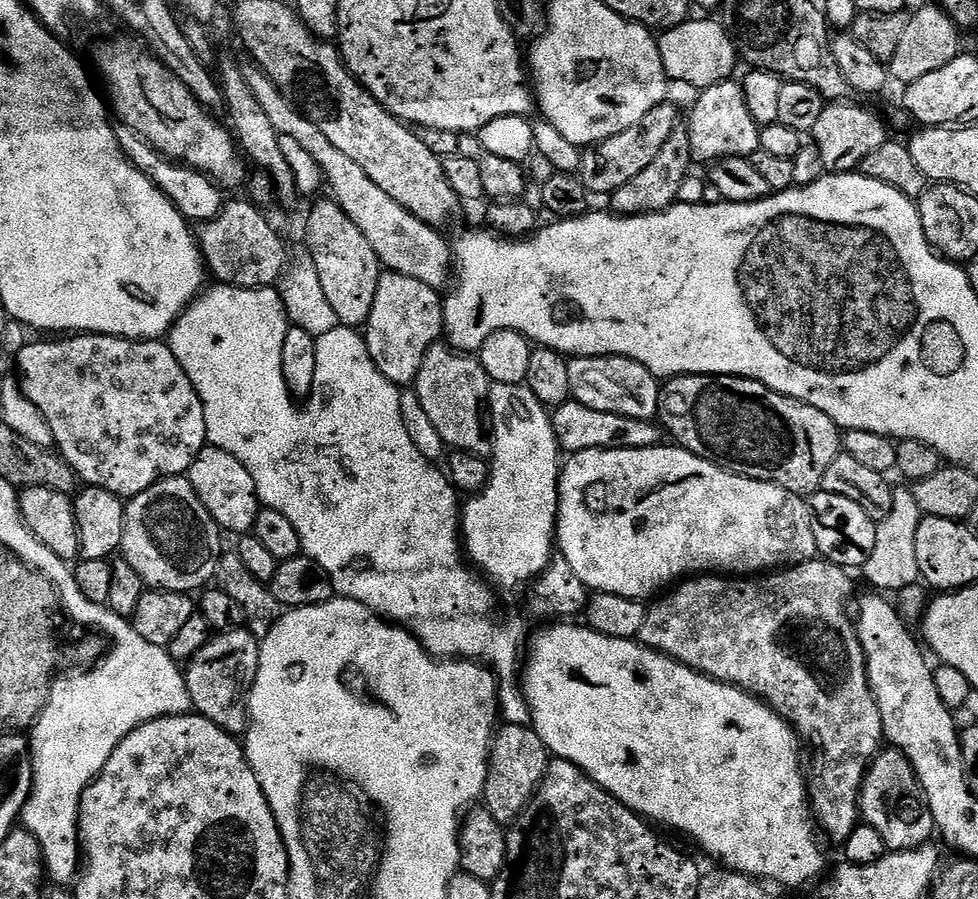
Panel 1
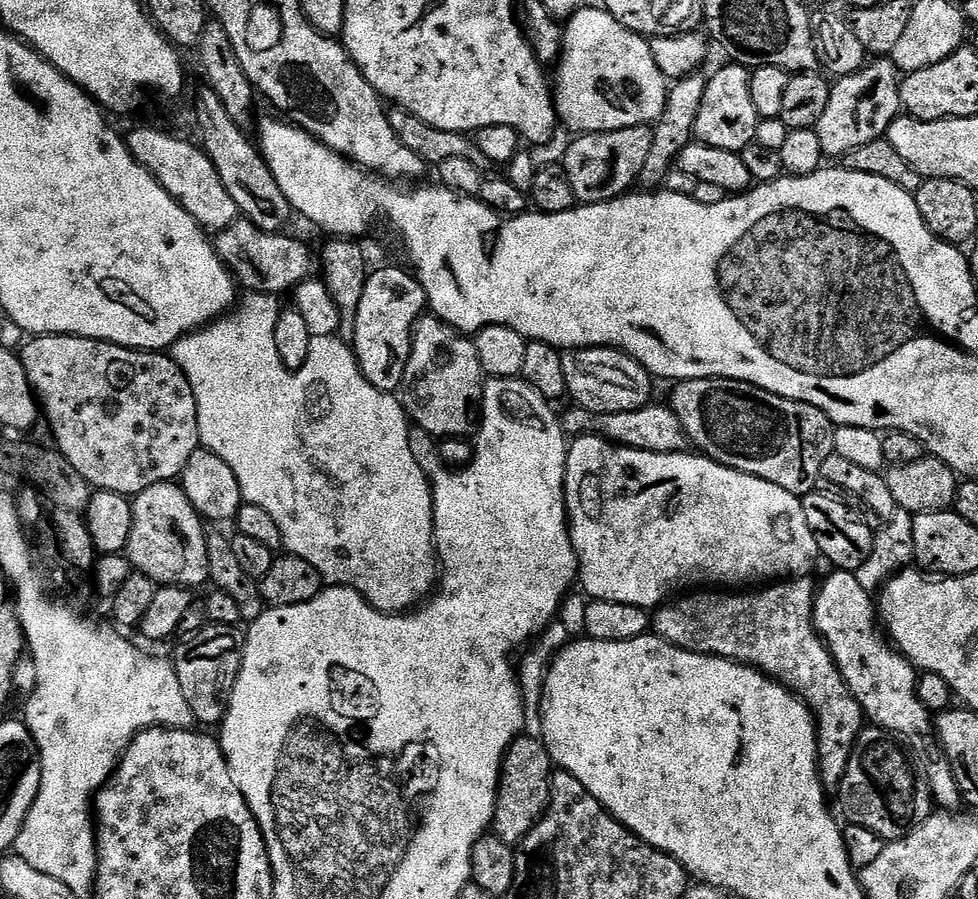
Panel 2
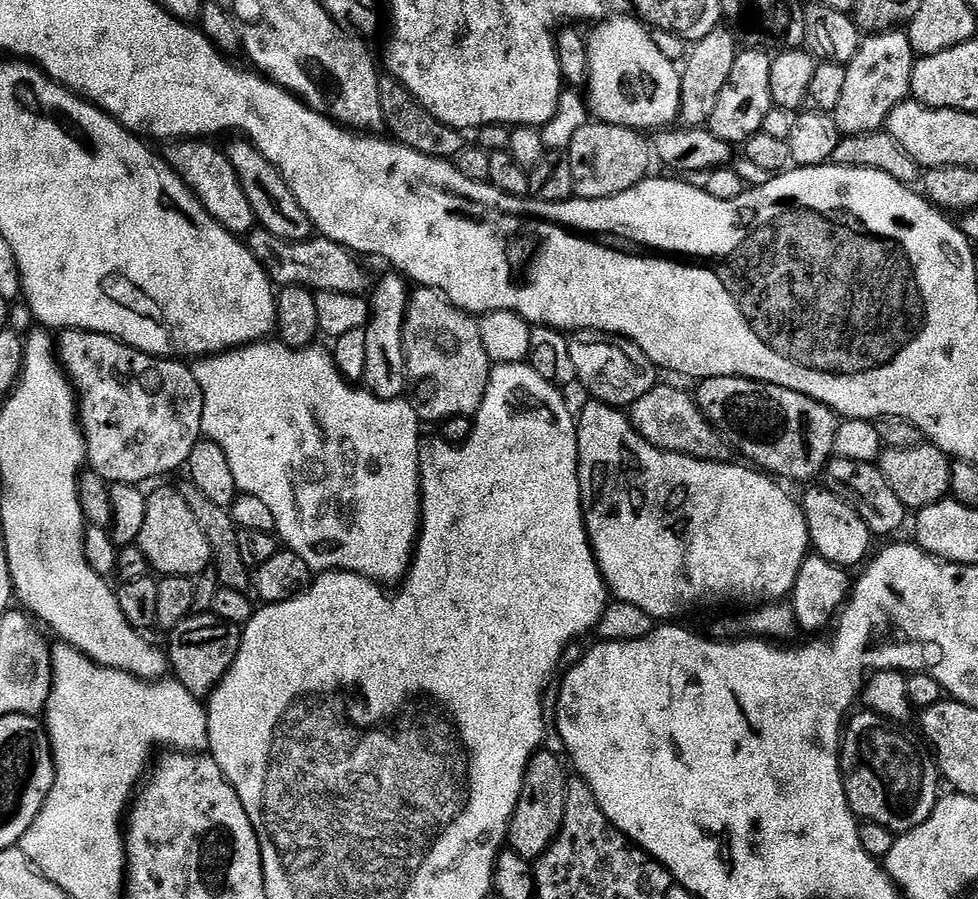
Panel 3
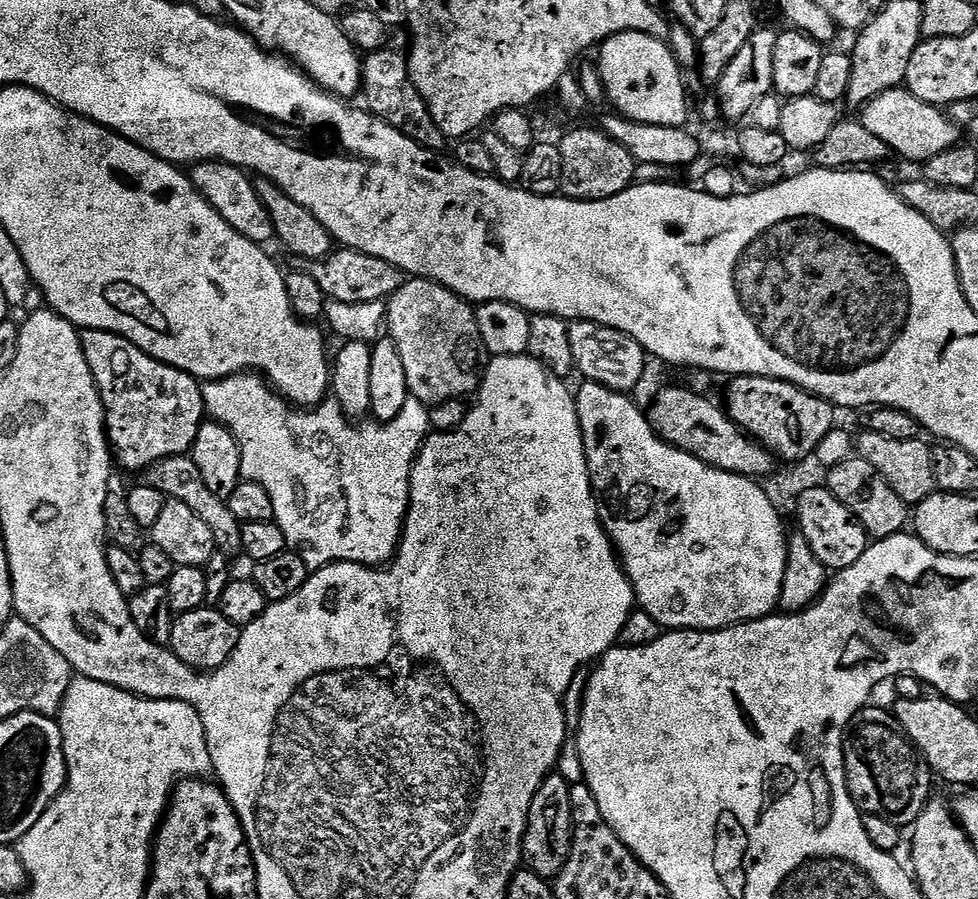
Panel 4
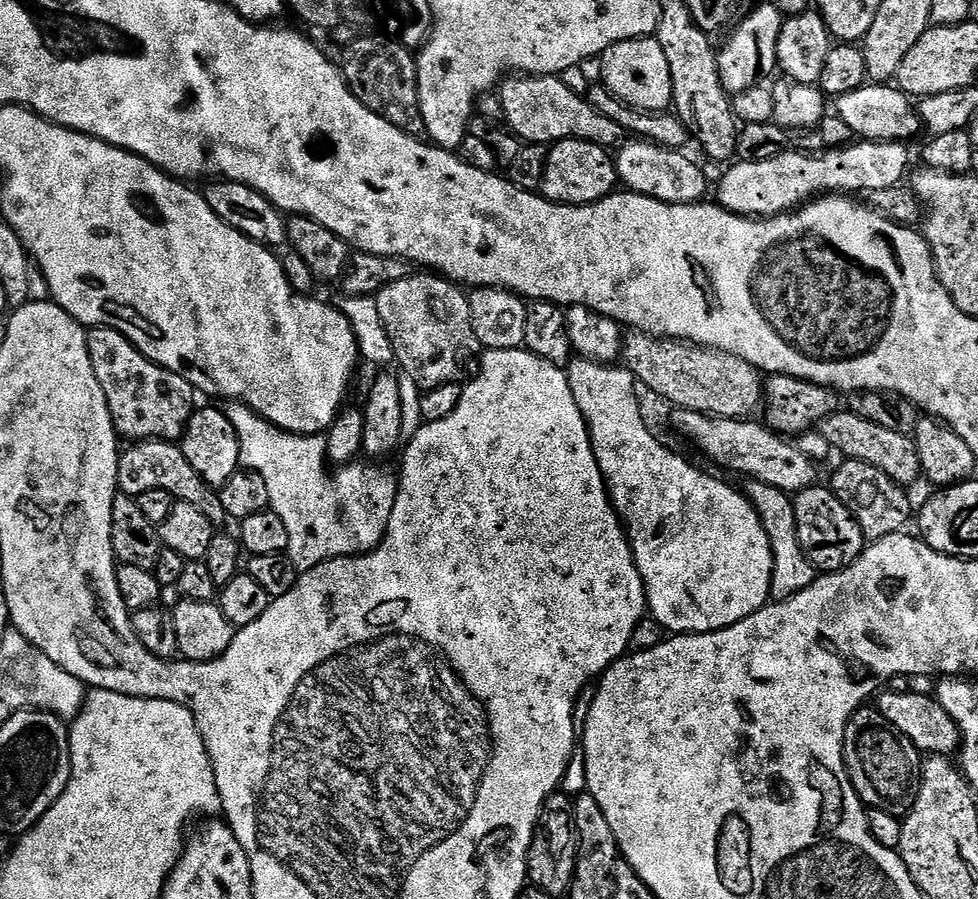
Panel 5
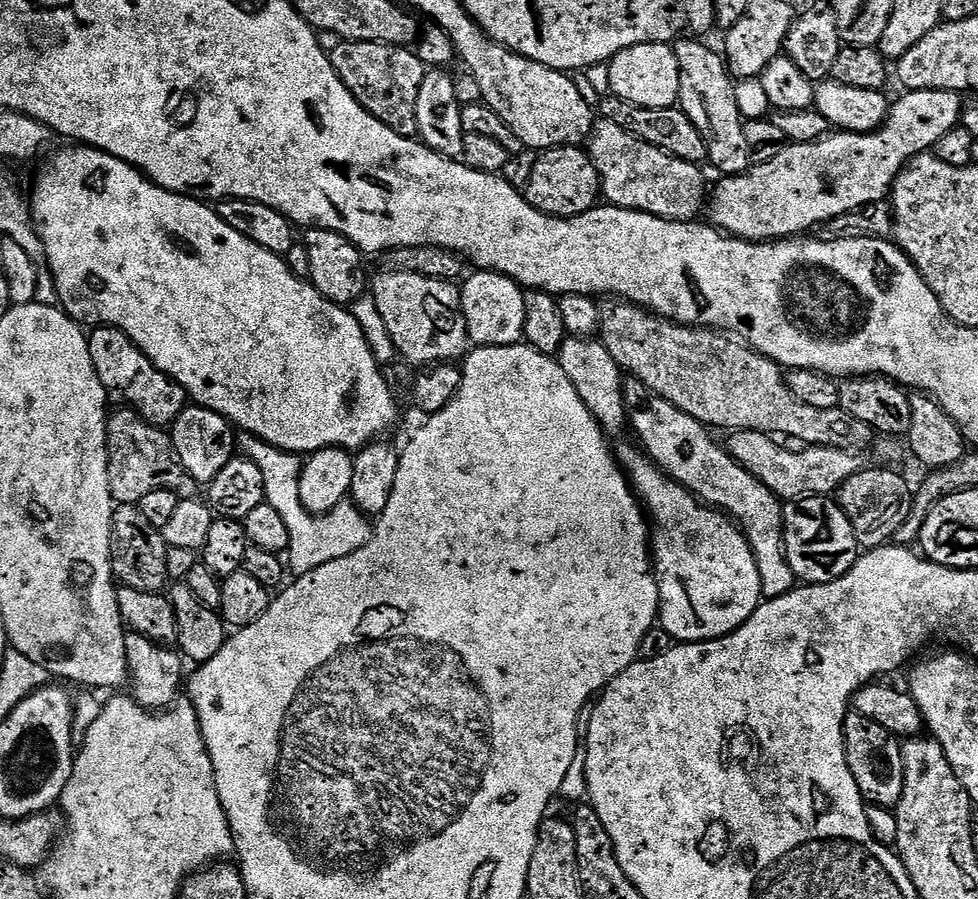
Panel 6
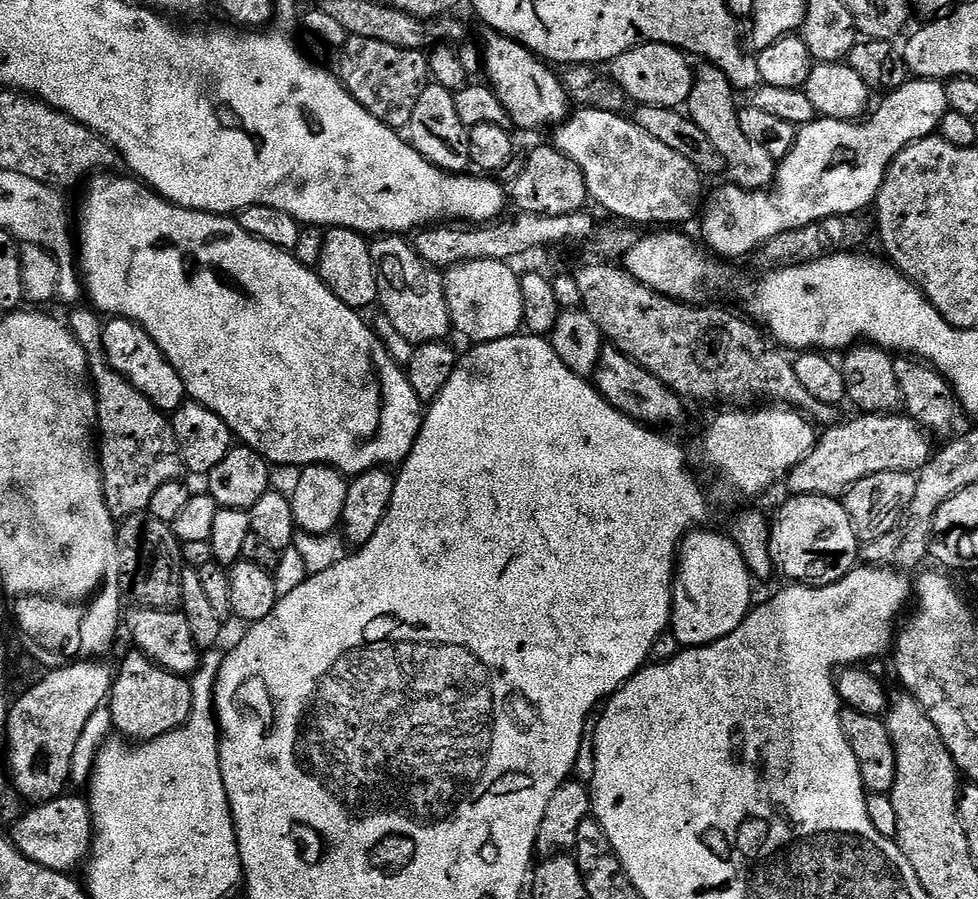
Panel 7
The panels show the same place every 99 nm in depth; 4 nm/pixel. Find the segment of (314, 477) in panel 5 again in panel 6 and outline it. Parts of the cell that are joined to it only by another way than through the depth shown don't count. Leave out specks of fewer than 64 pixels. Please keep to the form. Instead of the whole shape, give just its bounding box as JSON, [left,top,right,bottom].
[242,438,374,576]

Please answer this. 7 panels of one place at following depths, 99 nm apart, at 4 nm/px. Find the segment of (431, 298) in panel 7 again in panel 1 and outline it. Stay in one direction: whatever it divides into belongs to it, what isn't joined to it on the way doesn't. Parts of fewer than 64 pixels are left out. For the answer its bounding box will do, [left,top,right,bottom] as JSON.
[414,342,490,451]

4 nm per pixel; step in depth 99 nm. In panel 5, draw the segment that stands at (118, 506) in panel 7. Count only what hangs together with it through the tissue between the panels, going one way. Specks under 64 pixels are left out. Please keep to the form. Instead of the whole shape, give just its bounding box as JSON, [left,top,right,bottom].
[118,440,230,526]

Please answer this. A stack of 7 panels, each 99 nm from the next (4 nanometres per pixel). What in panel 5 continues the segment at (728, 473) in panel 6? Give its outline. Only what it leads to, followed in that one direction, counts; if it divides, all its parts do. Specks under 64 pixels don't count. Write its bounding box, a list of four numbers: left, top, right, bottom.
[746,479,818,601]

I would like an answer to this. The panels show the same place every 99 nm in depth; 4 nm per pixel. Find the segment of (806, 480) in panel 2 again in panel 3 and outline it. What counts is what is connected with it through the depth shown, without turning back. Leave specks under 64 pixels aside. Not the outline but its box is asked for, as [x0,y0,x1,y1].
[694,376,838,481]

